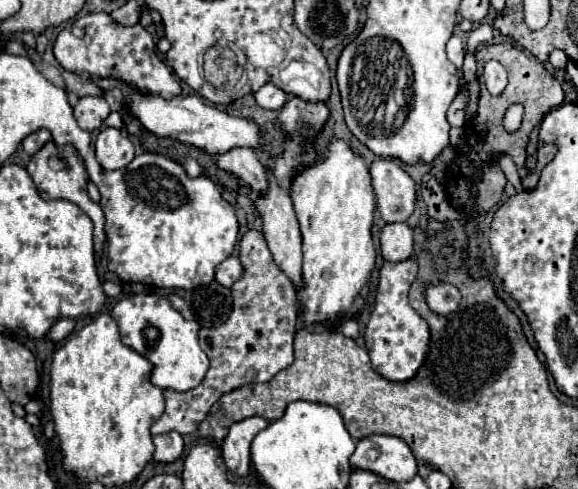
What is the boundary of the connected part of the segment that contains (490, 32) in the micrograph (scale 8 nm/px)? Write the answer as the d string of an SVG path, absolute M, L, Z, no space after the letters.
M482 23L482 25L476 27L474 31L470 31L470 37L468 37L466 47L468 47L468 51L476 53L476 47L478 47L482 41L492 41L492 39L494 39L494 27Z

